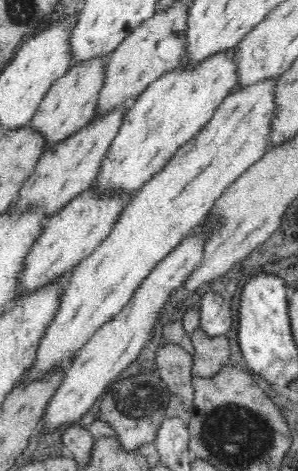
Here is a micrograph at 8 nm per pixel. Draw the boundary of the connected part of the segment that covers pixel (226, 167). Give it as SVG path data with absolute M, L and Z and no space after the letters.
M278 77L263 78L252 85L241 86L232 92L223 103L215 109L211 119L199 133L189 141L179 146L168 162L159 170L143 187L130 197L129 203L122 208L122 213L110 237L99 244L95 251L82 259L77 267L73 268L73 275L69 277L65 292L62 294L62 303L59 305L55 319L51 320L46 329L46 335L39 344L38 356L34 364L27 369L19 381L27 382L28 379L39 378L46 374L53 366L65 363L72 355L89 341L99 326L107 323L131 299L135 290L159 263L176 245L191 233L199 221L209 213L215 201L222 193L234 184L257 161L261 160L268 150L273 131L273 119L277 115L277 88Z

